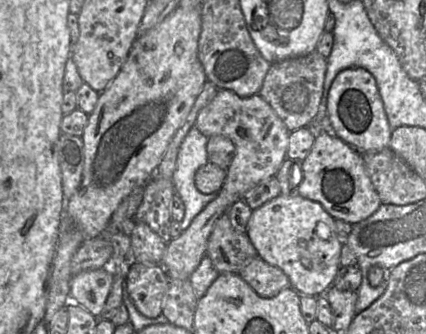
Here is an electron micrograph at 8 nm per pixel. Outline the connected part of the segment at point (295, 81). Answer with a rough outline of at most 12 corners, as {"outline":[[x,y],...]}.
{"outline":[[327,58],[271,64],[259,95],[290,132],[310,127]]}

